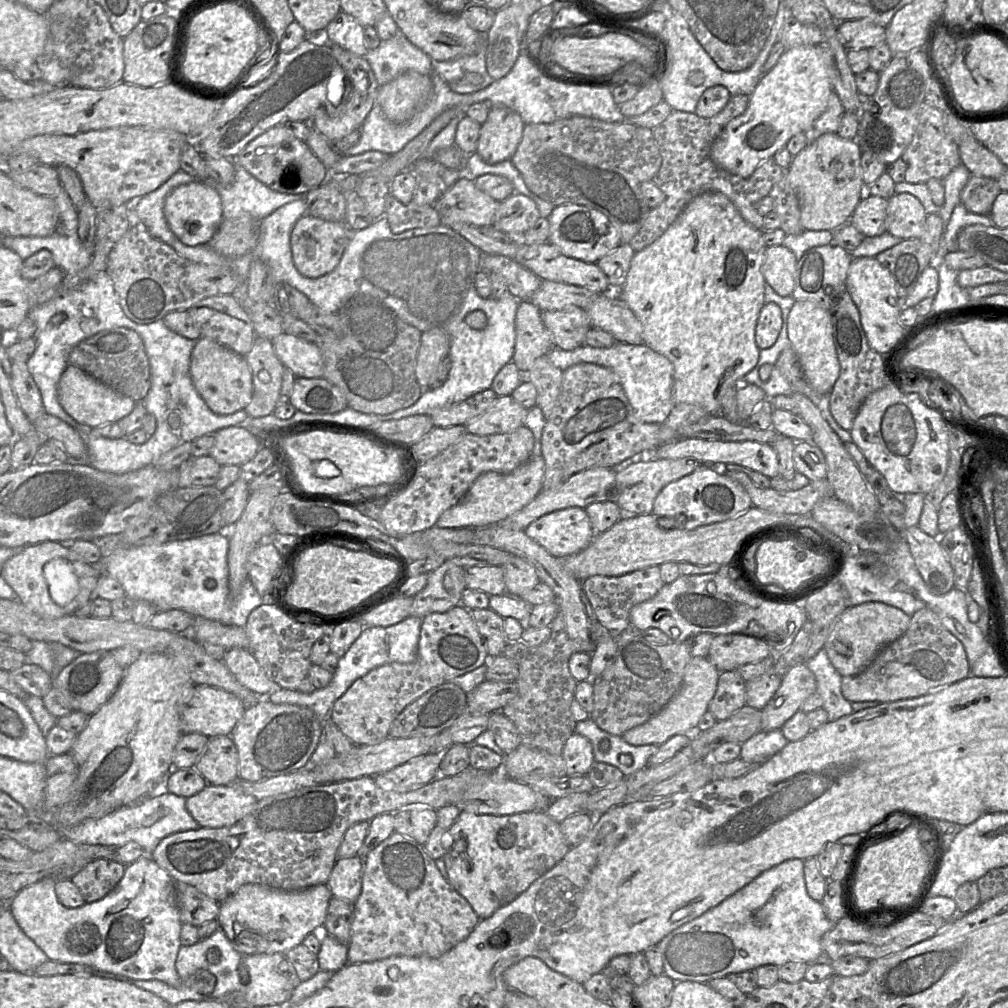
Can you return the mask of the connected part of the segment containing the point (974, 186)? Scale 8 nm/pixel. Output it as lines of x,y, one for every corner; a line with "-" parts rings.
971,175
960,194
960,200
968,211
978,215
989,215
1000,193
997,180

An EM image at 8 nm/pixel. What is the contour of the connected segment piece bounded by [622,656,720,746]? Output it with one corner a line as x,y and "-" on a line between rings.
692,656
686,667
681,687
669,703
645,723
626,731
622,738
634,746
647,744
660,746
675,735
695,732
699,721
708,710
708,705
715,695
719,674
720,671
707,657

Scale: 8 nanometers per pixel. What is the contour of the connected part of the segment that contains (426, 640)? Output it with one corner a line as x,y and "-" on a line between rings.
457,605
447,612
444,613
432,613
424,618
422,618
422,625
421,625
421,631
420,631
420,638
418,643
418,653
417,658
415,661
410,663
390,663
385,664
382,666
379,666
370,672
368,672
363,677
357,679
350,687
349,689
339,698
336,700
336,702
333,705
332,711
331,711
331,718
335,722
335,724
338,726
338,728
342,731
342,733
353,742
355,745
373,745
378,744
387,737
389,737
390,728
392,726
392,723
397,718
397,716
413,701
421,697
423,694
428,692
430,689
439,686
446,682
451,682
451,680
455,677
464,675
466,673
469,673
478,667
486,664
488,661
488,653
484,646
483,640
481,635
479,634
479,631
476,627
476,624
474,622
474,619
472,617
471,611
469,611
467,608
465,608
463,605

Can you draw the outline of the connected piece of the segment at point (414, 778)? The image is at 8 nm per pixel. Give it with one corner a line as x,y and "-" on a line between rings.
428,753
374,778
384,790
408,792
418,789
440,776
441,762
442,753

